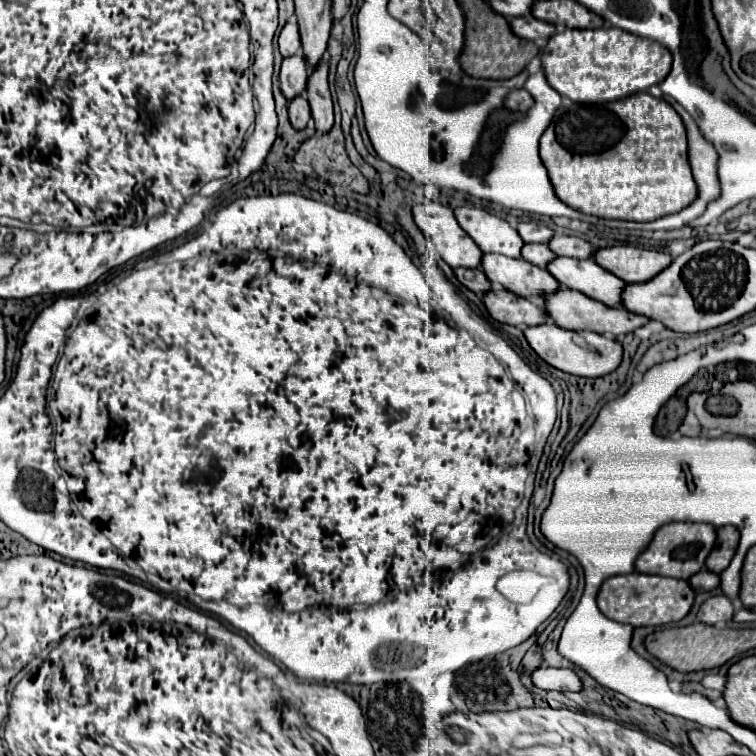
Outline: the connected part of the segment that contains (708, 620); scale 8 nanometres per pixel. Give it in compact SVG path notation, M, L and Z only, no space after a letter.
M720 594L720 596L708 598L700 606L700 610L698 610L698 622L716 626L716 624L724 624L724 622L732 620L732 614L734 614L734 608L732 608L730 598L724 596L724 594Z

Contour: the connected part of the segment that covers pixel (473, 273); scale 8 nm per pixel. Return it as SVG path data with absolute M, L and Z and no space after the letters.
M456 268L454 272L456 272L456 278L466 288L470 288L474 294L478 294L478 296L484 296L492 288L492 284L488 282L486 274L480 268L474 268L474 270L470 270L470 268Z

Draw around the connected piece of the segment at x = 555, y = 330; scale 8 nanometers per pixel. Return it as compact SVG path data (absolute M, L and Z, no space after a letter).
M546 322L540 326L524 328L524 336L528 344L534 348L534 352L546 360L550 366L574 374L574 376L586 376L586 378L598 378L614 372L622 362L622 346L616 340L610 340L596 332L574 332L564 330L556 326L554 322Z

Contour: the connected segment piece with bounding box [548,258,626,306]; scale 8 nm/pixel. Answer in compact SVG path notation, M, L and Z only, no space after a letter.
M556 258L548 264L552 276L568 286L570 290L580 290L588 294L588 298L596 298L606 306L622 306L622 292L624 282L616 278L612 272L598 266L592 258L590 260L576 260L576 258Z

